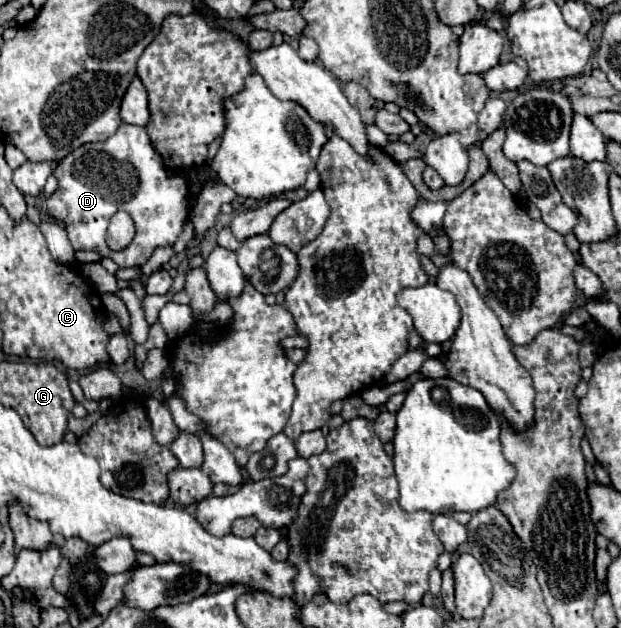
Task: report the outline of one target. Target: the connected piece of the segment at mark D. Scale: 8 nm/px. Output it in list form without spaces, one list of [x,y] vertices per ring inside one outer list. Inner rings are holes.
[[[122,124],[116,134],[112,134],[104,142],[92,142],[76,148],[70,152],[64,160],[58,162],[54,176],[58,178],[58,188],[56,192],[46,200],[46,208],[52,218],[62,220],[66,224],[68,238],[74,246],[74,250],[98,250],[102,256],[112,258],[120,268],[132,268],[132,266],[144,266],[152,252],[158,246],[172,246],[182,232],[182,224],[188,220],[188,186],[182,176],[168,176],[162,164],[160,154],[152,148],[152,142],[146,134],[146,128],[142,126],[130,126]],[[126,210],[132,220],[136,222],[136,236],[128,248],[122,252],[114,252],[106,246],[106,228],[108,220],[118,212]]]

